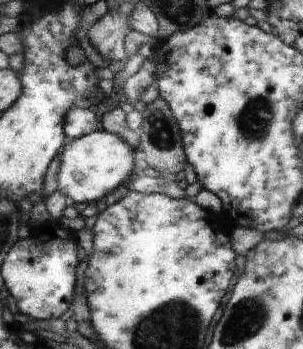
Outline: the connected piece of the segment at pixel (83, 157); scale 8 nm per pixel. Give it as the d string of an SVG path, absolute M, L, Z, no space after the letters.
M99 127L80 138L71 140L63 146L58 168L58 188L69 202L92 202L98 200L116 186L120 186L132 170L132 154L130 146L116 134Z

